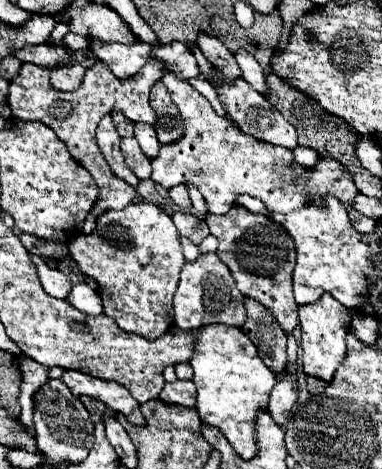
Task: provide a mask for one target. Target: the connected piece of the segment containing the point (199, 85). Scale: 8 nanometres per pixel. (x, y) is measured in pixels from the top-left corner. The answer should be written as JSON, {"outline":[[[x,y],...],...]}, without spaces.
{"outline":[[[193,78],[193,80],[189,80],[189,84],[191,84],[197,92],[201,92],[201,94],[211,102],[211,106],[215,108],[215,112],[217,112],[219,116],[225,116],[225,118],[227,118],[227,110],[223,110],[223,104],[219,102],[219,96],[217,96],[215,88],[213,88],[205,78]]]}

